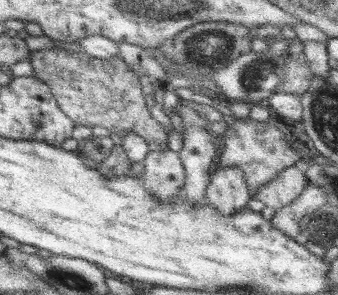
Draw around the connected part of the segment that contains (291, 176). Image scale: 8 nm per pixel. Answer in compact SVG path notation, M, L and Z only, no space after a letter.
M295 164L282 170L276 179L259 187L254 198L261 200L265 206L277 210L291 204L306 189L307 185L309 182L300 170L300 164Z

